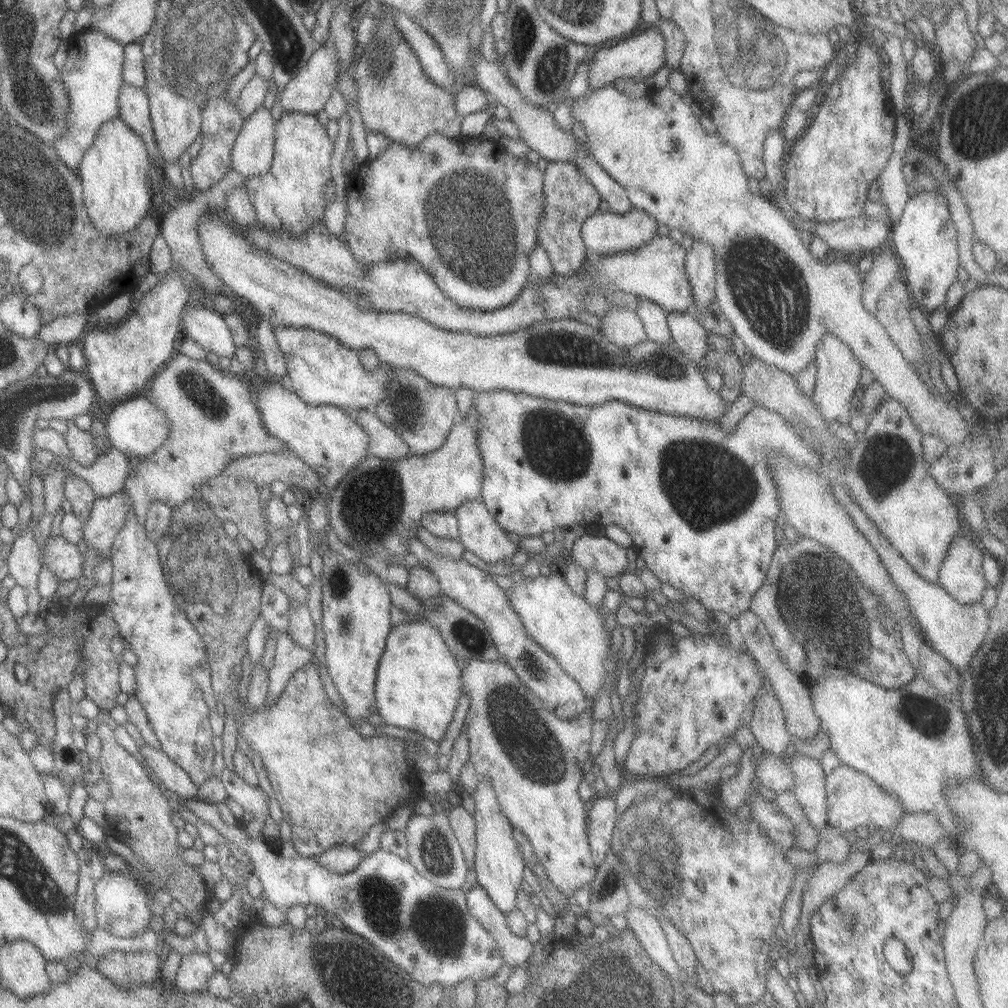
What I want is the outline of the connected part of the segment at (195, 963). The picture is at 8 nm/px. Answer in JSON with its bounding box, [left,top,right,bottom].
[171,954,213,995]

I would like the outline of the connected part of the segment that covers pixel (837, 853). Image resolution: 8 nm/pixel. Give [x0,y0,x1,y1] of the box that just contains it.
[813,824,851,864]

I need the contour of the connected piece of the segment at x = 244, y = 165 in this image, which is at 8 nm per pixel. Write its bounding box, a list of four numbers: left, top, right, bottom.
[230,106,274,179]

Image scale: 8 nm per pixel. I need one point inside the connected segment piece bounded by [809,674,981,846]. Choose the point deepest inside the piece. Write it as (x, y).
(911, 742)

